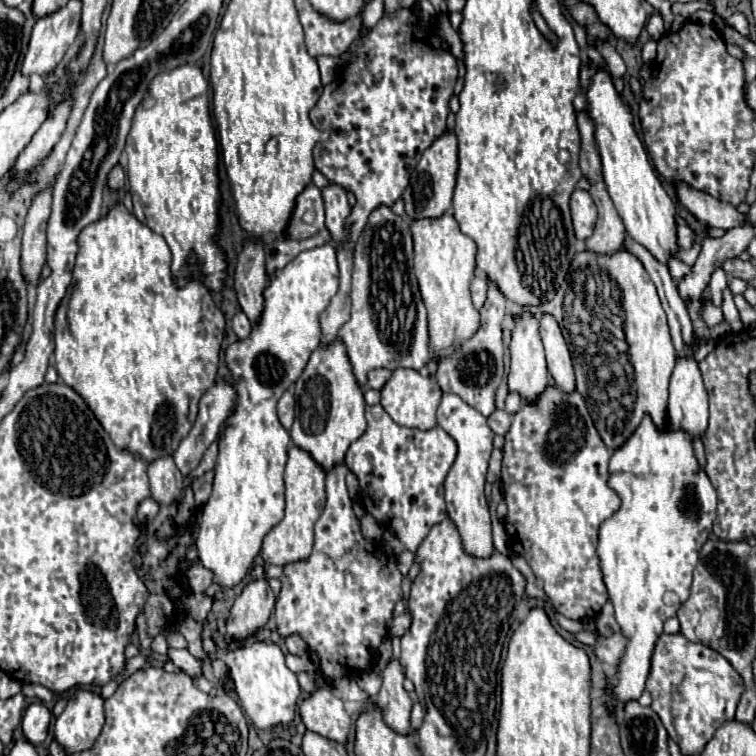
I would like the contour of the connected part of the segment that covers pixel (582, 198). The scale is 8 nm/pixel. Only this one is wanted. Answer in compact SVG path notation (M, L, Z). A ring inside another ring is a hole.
M574 190L572 198L570 198L570 210L572 210L576 238L578 240L590 238L590 234L594 232L594 222L598 218L592 196L586 190Z

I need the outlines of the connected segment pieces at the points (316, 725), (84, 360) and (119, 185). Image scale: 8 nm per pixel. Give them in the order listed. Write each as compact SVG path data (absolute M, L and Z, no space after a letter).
M320 688L316 694L308 696L300 704L300 716L308 730L334 742L348 742L352 722L344 710L342 700L336 698L330 688Z
M118 204L114 206L108 216L100 218L98 222L86 226L80 236L78 236L78 256L76 256L76 266L74 266L74 276L72 276L72 288L70 288L70 296L68 296L68 308L66 308L66 316L58 316L56 320L56 350L54 350L54 364L56 370L62 378L64 384L68 384L70 388L74 388L84 402L90 406L90 410L94 410L94 416L98 418L98 422L102 424L102 428L110 434L112 442L122 448L128 450L130 454L142 458L144 462L154 462L154 458L162 458L162 456L172 456L178 448L178 444L188 436L196 416L198 416L198 402L202 398L202 394L214 386L216 380L216 372L218 372L218 354L220 354L220 344L224 338L224 314L220 312L220 308L212 302L210 292L200 284L200 282L190 282L184 288L176 288L172 284L172 274L170 274L170 248L166 246L164 238L154 234L148 226L140 224L136 220L134 214L128 214L128 210Z
M116 164L106 178L106 186L110 192L118 192L118 190L124 190L124 184L126 184L126 172L122 164Z

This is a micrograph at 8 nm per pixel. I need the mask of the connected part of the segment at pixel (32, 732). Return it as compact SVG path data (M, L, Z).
M30 704L24 712L22 718L22 730L24 730L24 738L34 744L40 746L46 736L48 736L48 728L50 728L50 710L44 704Z

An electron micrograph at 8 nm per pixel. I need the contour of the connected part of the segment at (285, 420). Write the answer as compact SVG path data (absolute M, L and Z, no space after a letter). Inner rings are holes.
M286 390L282 394L282 398L278 400L278 418L280 418L282 426L286 430L290 430L290 426L294 422L294 394L290 390Z

